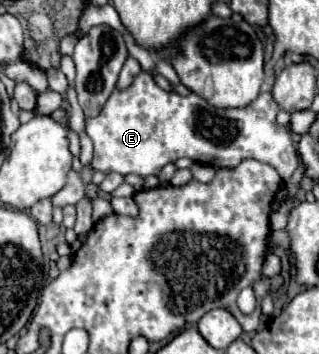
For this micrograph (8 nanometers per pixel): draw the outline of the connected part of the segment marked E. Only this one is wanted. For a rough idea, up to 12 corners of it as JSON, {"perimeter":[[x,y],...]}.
{"perimeter":[[142,71],[86,119],[92,167],[300,159],[272,93],[218,109]]}

